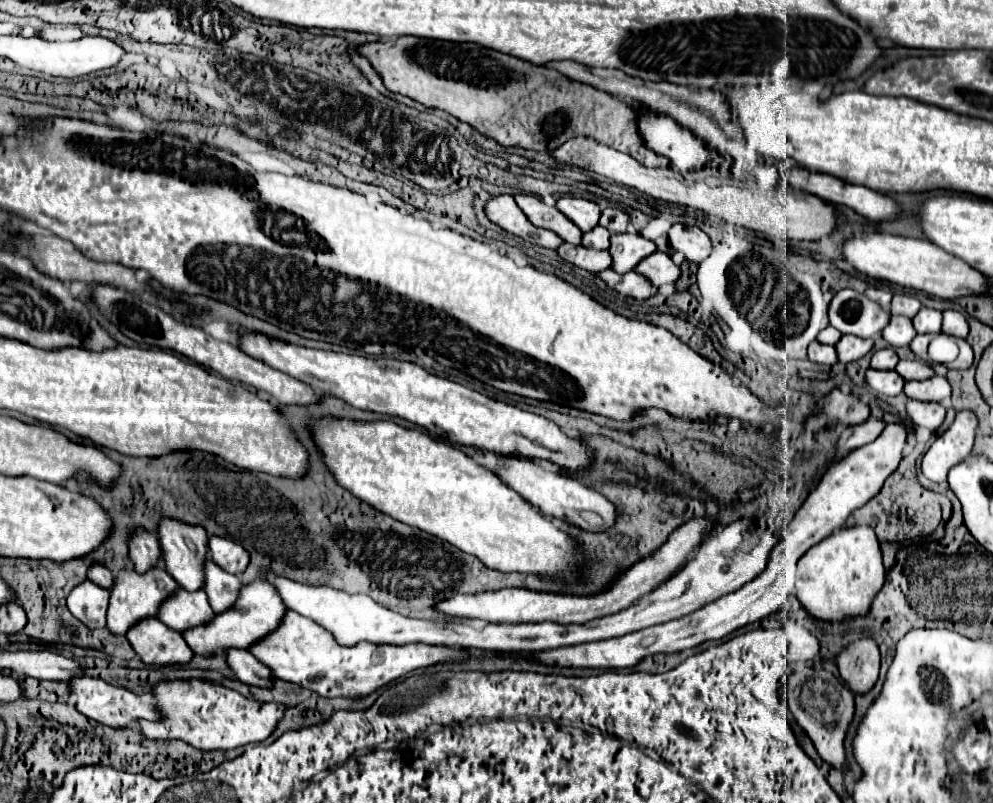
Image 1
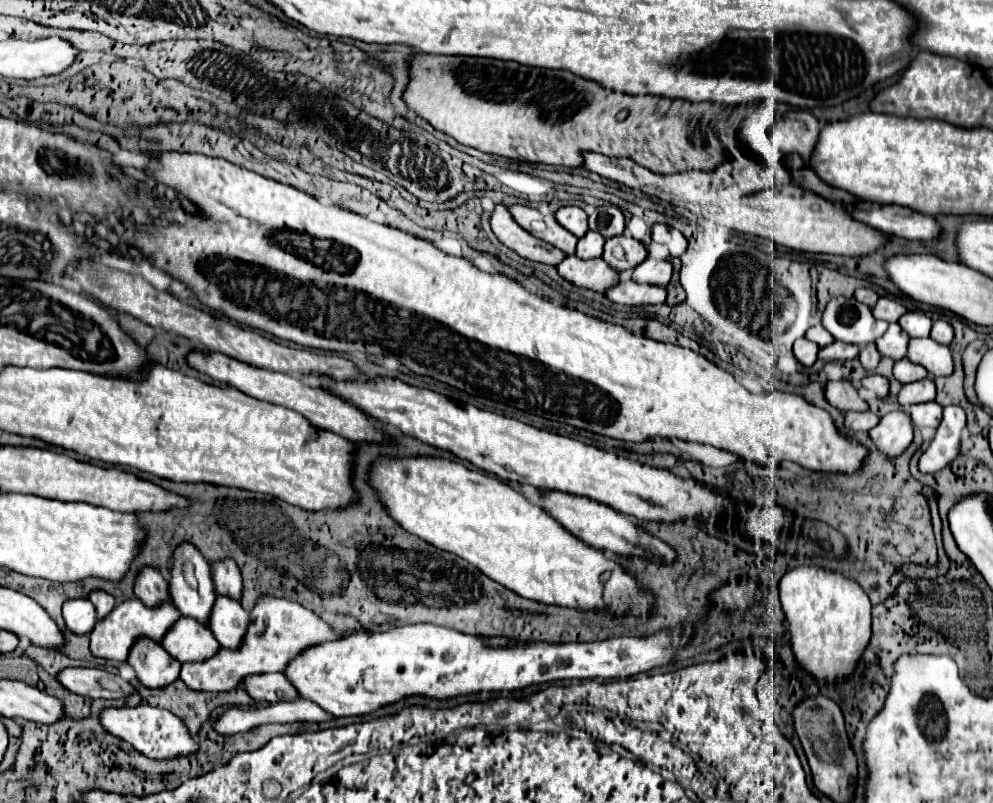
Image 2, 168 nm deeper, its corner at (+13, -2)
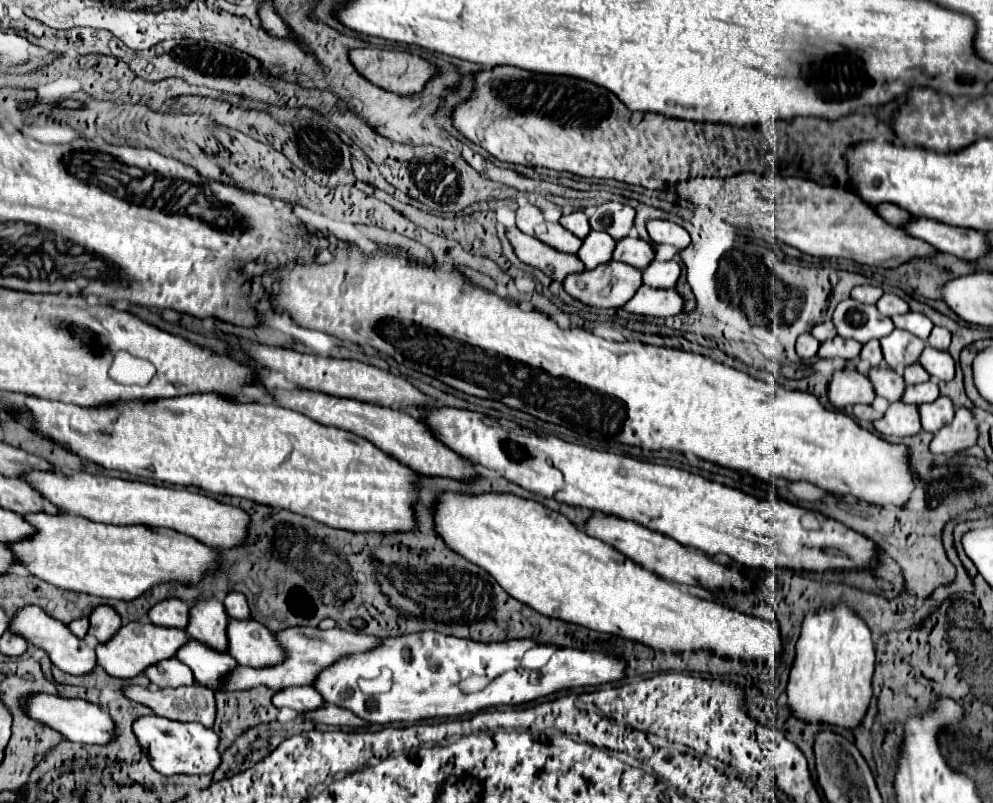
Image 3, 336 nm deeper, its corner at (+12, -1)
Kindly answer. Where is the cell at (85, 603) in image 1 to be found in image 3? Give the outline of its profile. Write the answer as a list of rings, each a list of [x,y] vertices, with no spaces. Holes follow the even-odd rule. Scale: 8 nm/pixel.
[[[79,617],[79,619],[75,619],[75,621],[69,623],[69,629],[71,629],[79,639],[83,639],[85,633],[87,633],[87,629],[89,629],[89,619],[87,619],[87,617]]]

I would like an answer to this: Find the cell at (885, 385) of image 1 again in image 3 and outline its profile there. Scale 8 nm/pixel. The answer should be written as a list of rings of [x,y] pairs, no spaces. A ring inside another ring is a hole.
[[[887,365],[873,367],[873,369],[869,371],[869,379],[871,379],[871,383],[873,383],[875,393],[881,395],[881,397],[885,397],[885,399],[889,399],[891,403],[897,401],[897,399],[901,399],[901,393],[905,391],[905,381],[903,381],[903,377],[901,377],[897,371],[889,369]]]

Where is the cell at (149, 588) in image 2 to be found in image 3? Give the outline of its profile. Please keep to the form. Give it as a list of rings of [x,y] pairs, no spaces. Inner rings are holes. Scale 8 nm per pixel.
[[[169,597],[165,601],[159,601],[149,609],[149,619],[155,625],[161,627],[181,627],[185,629],[189,615],[189,605],[177,597]]]

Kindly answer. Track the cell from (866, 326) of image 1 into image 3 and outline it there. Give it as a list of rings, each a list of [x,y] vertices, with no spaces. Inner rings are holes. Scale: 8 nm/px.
[[[845,299],[833,313],[835,329],[845,339],[867,343],[889,335],[895,327],[889,317],[881,317],[875,305],[865,305],[855,299]]]

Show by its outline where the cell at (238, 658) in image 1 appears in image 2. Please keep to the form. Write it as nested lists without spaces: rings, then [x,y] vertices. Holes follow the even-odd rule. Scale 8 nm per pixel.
[[[258,674],[248,676],[244,680],[244,688],[256,702],[282,702],[282,700],[296,700],[300,694],[296,694],[296,688],[284,674]]]

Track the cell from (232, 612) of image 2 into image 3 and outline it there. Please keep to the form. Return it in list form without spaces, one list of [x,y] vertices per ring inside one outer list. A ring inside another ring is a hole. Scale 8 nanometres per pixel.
[[[229,617],[227,625],[229,655],[241,665],[265,667],[283,659],[281,647],[277,645],[273,633],[263,627],[259,621],[251,619],[233,619]]]

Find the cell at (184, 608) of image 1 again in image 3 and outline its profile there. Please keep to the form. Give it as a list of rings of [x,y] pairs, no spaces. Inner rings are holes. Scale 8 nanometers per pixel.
[[[189,639],[185,645],[181,645],[175,657],[193,671],[199,685],[211,687],[213,691],[219,687],[219,679],[237,665],[237,661],[233,661],[227,651],[211,649],[197,639]]]

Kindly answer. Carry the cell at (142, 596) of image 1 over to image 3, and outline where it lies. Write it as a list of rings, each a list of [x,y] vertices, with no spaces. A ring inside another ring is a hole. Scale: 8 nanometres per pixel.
[[[129,621],[127,625],[121,625],[121,629],[107,641],[99,643],[95,653],[97,653],[97,663],[113,677],[129,679],[139,673],[143,673],[145,667],[153,665],[155,661],[163,661],[169,657],[175,657],[177,649],[187,641],[185,629],[173,629],[173,627],[157,627],[153,623],[139,623],[139,621]]]

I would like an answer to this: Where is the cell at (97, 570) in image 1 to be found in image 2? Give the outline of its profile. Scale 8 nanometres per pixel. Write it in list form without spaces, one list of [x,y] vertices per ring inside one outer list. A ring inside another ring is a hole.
[[[92,592],[92,594],[90,594],[90,600],[92,600],[94,608],[96,608],[98,620],[102,620],[102,618],[104,618],[108,612],[112,612],[114,606],[116,606],[114,598],[112,598],[110,594],[106,594],[106,592]]]

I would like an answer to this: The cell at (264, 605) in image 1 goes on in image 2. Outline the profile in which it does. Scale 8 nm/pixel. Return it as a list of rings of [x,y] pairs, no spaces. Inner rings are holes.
[[[264,596],[250,612],[250,626],[238,650],[220,648],[220,652],[208,662],[182,664],[180,678],[192,690],[228,692],[228,690],[240,688],[248,674],[284,672],[288,662],[292,662],[292,658],[296,658],[296,654],[300,654],[308,646],[318,646],[320,642],[330,642],[330,640],[340,640],[340,638],[342,634],[336,634],[336,630],[332,630],[328,622],[324,622],[320,616],[306,610],[298,602],[292,602],[286,598]]]

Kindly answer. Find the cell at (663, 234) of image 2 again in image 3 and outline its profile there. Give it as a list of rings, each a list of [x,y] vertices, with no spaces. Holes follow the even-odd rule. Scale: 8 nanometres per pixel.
[[[661,219],[649,221],[647,231],[655,243],[667,243],[679,249],[685,249],[689,245],[689,233],[673,221],[661,221]]]

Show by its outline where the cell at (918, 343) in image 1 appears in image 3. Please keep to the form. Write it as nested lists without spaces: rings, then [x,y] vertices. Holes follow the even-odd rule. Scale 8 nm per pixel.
[[[927,345],[919,357],[919,363],[923,365],[923,369],[941,379],[941,381],[951,381],[953,375],[955,375],[955,363],[951,359],[951,355],[947,351],[939,351],[939,349],[933,349],[931,345]]]

